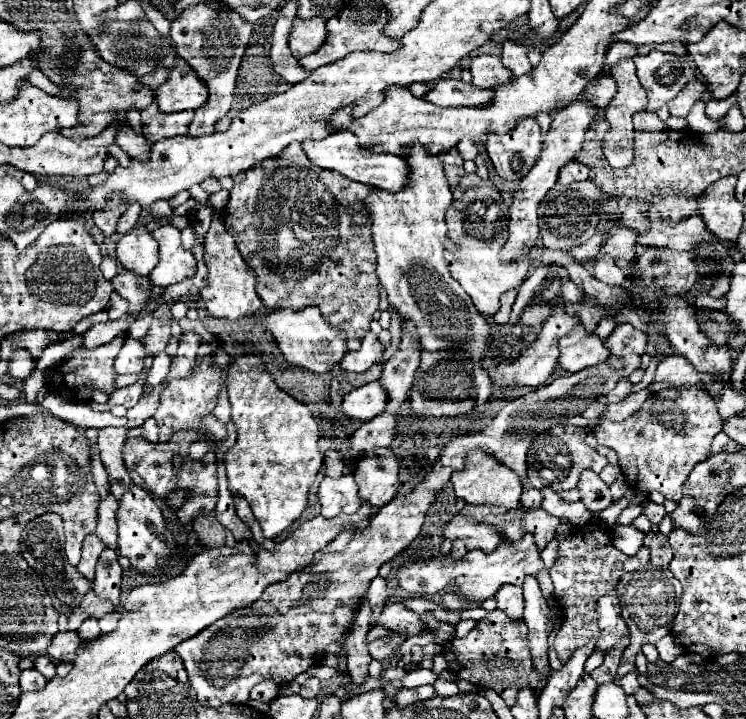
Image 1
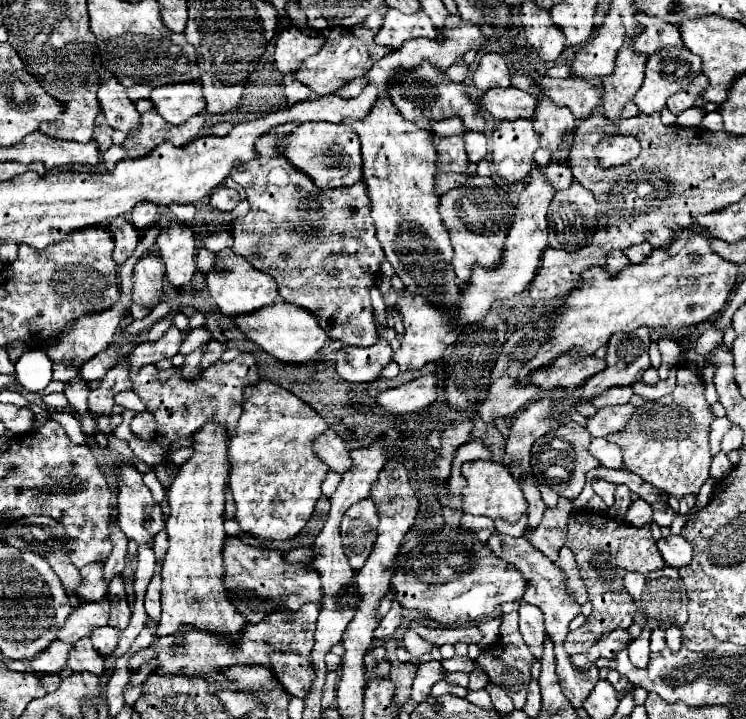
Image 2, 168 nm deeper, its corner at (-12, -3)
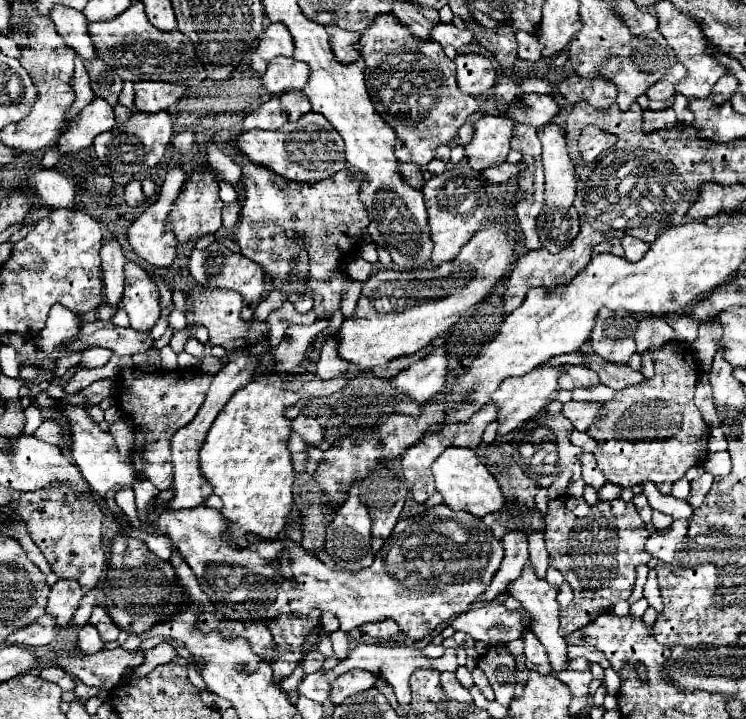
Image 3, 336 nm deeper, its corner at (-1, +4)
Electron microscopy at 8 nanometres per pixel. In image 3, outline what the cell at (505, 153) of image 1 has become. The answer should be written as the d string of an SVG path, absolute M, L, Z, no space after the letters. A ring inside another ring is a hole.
M483 116L477 120L473 140L465 146L469 166L475 170L485 170L507 162L513 130L515 122L503 116Z

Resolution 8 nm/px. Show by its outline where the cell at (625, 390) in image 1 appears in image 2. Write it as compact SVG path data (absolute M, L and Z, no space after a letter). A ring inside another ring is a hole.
M632 386L610 387L606 393L596 395L596 399L590 399L590 403L596 409L602 409L606 406L624 405L630 401L632 397Z

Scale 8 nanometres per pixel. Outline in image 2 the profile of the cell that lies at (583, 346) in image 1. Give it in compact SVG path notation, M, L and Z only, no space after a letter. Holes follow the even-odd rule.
M564 355L556 361L556 365L534 371L530 375L530 383L540 387L542 391L550 391L550 389L572 391L580 387L584 381L588 381L590 377L594 377L596 373L600 373L602 369L604 369L604 359L588 357L582 361L572 361L570 355Z

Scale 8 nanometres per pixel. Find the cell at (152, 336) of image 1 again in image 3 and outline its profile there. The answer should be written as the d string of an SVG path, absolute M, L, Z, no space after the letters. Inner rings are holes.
M93 346L93 348L87 348L83 352L83 358L79 364L83 368L97 368L97 366L105 366L111 360L111 356L113 356L113 352L109 352L109 348Z

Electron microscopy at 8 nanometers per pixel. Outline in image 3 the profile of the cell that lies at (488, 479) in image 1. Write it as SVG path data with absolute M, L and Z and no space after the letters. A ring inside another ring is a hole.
M447 448L437 460L431 464L431 472L435 476L435 488L443 494L445 504L451 510L465 510L483 518L503 506L503 490L495 476L487 470L487 466L477 458L475 450L469 448Z

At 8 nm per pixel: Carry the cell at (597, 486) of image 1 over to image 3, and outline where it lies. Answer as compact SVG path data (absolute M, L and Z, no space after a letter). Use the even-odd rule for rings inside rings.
M582 453L579 455L579 461L582 466L581 472L583 472L583 480L585 480L585 484L593 486L595 490L601 490L601 488L605 486L607 480L603 478L601 470L597 468L594 455L592 453Z

